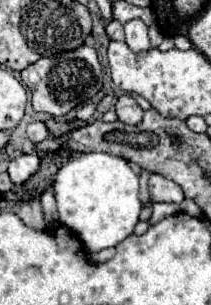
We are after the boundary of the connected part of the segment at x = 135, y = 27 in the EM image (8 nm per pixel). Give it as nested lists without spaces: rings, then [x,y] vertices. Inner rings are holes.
[[[130,20],[124,24],[126,32],[126,44],[132,52],[146,52],[150,50],[150,40],[148,40],[148,26],[142,20]]]

